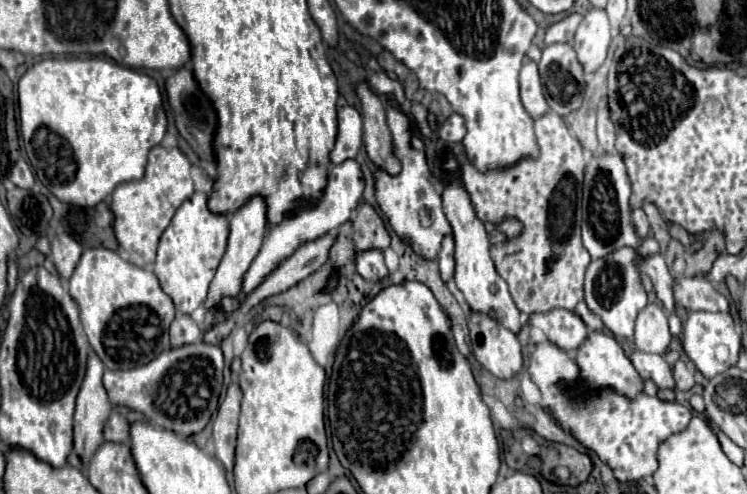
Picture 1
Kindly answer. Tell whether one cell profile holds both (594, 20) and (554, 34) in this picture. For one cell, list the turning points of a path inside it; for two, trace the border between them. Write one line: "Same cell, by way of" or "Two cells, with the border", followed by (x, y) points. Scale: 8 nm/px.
Two cells, with the border (572, 44), (578, 26), (581, 24), (581, 21), (583, 20), (583, 12)

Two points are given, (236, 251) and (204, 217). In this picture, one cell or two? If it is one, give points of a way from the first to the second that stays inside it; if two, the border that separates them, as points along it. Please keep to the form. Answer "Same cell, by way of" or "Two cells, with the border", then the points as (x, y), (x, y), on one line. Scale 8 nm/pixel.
Two cells, with the border (205, 303), (211, 281), (215, 278), (215, 273), (227, 250), (230, 215)

